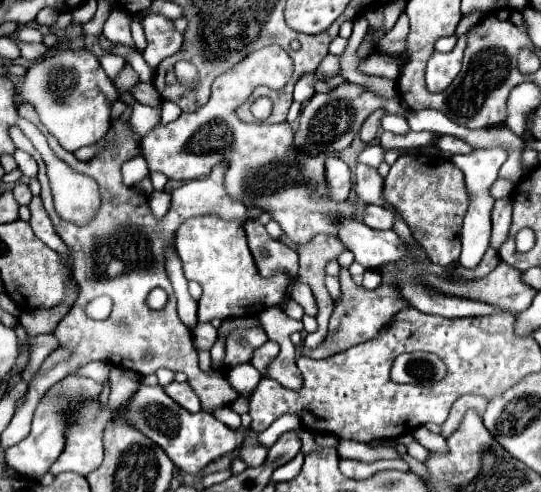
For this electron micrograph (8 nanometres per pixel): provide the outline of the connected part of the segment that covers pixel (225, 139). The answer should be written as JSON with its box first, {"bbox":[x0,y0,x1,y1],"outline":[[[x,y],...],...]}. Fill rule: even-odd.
{"bbox":[142,45,356,243],"outline":[[[266,45],[258,51],[252,51],[246,55],[240,63],[236,63],[232,69],[222,73],[214,85],[212,85],[212,97],[210,101],[192,113],[182,113],[176,121],[172,123],[156,123],[144,137],[142,137],[142,157],[148,163],[149,171],[164,173],[168,179],[176,181],[190,181],[190,179],[200,179],[206,177],[214,165],[226,161],[226,193],[244,203],[246,207],[258,207],[266,211],[280,227],[282,231],[294,241],[294,243],[308,243],[314,235],[324,233],[338,237],[338,227],[336,219],[338,217],[356,217],[356,203],[352,201],[334,201],[330,199],[328,193],[328,183],[324,179],[324,161],[326,155],[310,155],[302,153],[294,147],[294,131],[290,129],[290,123],[244,123],[236,117],[236,107],[242,105],[248,97],[250,91],[256,85],[266,85],[270,89],[282,89],[294,71],[294,63],[288,57],[288,53],[278,47],[278,45]]]}

